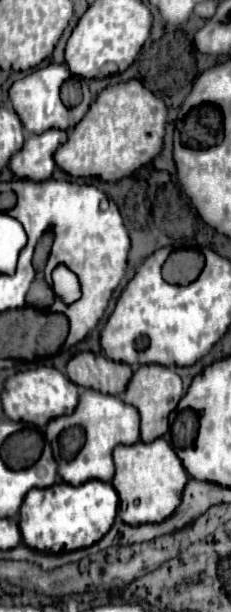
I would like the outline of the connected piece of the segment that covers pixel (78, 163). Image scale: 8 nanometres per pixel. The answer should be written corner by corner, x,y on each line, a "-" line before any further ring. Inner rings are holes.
138,80
104,88
90,104
88,116
70,132
66,144
56,150
56,164
72,176
98,176
116,182
148,164
162,148
166,106

